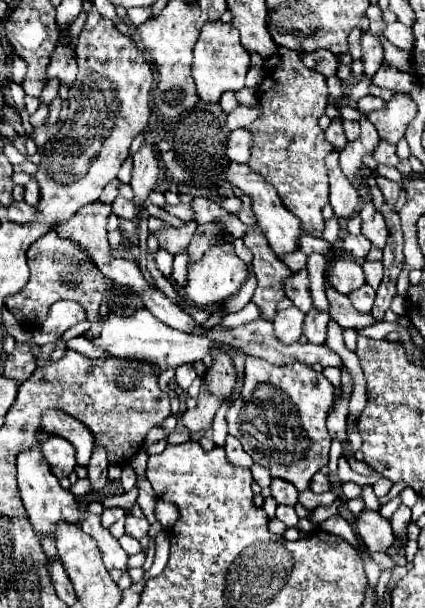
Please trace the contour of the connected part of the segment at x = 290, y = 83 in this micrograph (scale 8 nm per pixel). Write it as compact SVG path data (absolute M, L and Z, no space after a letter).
M280 48L278 52L282 56L282 64L266 72L264 82L256 90L262 114L248 126L254 134L248 166L278 190L284 206L302 220L306 234L322 236L322 206L328 202L328 174L324 158L332 152L324 130L318 126L318 118L328 106L326 76L306 68L296 50Z

